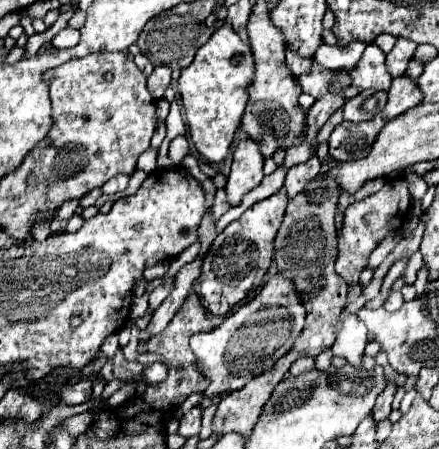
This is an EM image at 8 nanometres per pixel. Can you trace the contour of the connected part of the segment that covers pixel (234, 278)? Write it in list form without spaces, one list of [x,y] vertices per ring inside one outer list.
[[[282,187],[278,193],[274,193],[268,199],[262,199],[254,203],[250,209],[242,213],[240,219],[232,221],[216,239],[212,245],[212,251],[206,253],[202,275],[194,285],[194,291],[202,299],[202,305],[214,313],[224,315],[234,309],[242,299],[246,299],[250,289],[256,289],[262,285],[262,277],[270,267],[272,253],[274,253],[274,237],[282,223],[286,205],[290,203],[290,197],[286,189]]]

